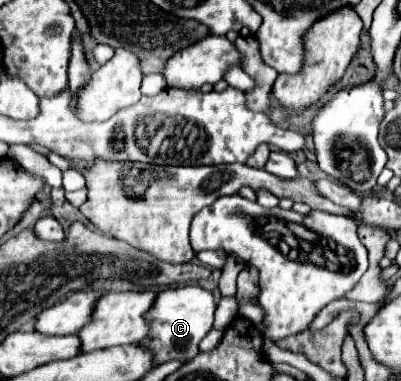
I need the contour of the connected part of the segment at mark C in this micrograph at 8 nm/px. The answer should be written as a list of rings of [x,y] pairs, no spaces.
[[[198,285],[164,289],[158,293],[154,305],[144,313],[144,321],[148,323],[150,331],[140,341],[140,345],[152,353],[154,365],[160,365],[160,363],[166,363],[172,359],[190,361],[200,351],[198,343],[212,329],[214,309],[216,309],[216,305],[214,305],[212,293]]]

